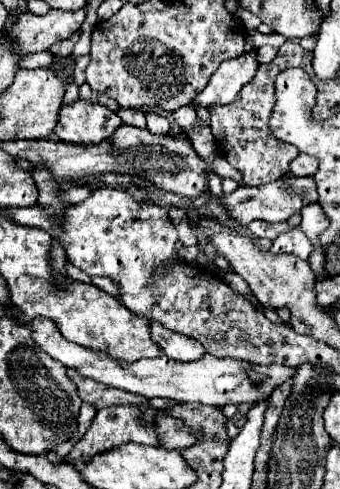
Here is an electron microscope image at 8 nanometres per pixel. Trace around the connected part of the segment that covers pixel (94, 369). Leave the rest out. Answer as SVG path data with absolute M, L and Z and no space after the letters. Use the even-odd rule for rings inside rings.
M34 319L34 341L56 361L60 361L64 367L76 369L82 377L94 379L98 383L106 383L106 387L118 387L130 393L138 393L146 399L152 397L164 397L178 403L202 403L202 405L214 405L222 407L228 403L254 403L260 399L270 397L270 393L282 385L288 377L296 373L296 369L286 365L252 365L240 359L218 359L214 355L204 355L202 359L196 359L194 363L178 363L174 359L166 359L166 355L158 355L154 359L138 359L134 363L118 363L116 359L106 357L106 353L76 345L68 339L64 339L58 333L58 327L50 319ZM248 369L256 369L266 375L266 381L262 385L254 385L248 379Z

